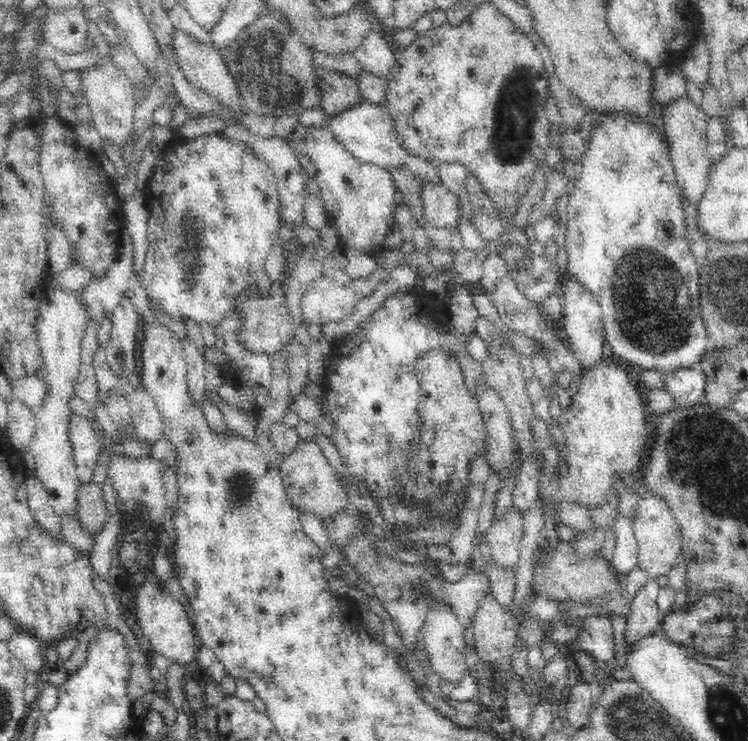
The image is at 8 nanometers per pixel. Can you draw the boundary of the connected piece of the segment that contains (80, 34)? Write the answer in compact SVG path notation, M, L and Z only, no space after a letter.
M44 8L43 14L46 15L45 21L43 22L45 42L48 42L54 48L58 48L58 50L62 50L66 54L78 54L78 52L87 50L89 32L84 11L68 9L60 13Z

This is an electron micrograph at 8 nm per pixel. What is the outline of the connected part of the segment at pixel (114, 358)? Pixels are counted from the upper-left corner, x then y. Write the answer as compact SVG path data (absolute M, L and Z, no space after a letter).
M126 292L118 307L113 311L111 336L105 349L108 365L118 377L128 377L139 371L136 362L138 338L136 332L141 328L141 321L134 311L134 304Z

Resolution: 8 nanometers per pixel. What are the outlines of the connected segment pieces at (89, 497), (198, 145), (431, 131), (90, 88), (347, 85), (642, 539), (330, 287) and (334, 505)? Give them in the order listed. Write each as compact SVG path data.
M82 483L79 486L78 517L86 533L99 533L108 519L106 496L110 491L104 491L98 484Z
M204 134L202 138L196 137L186 142L174 142L172 146L179 146L176 152L163 152L160 156L155 157L153 164L153 172L148 179L144 195L146 202L148 202L148 210L150 211L150 222L148 222L148 251L144 264L144 275L142 286L144 287L148 300L151 300L150 307L153 309L160 309L167 313L171 318L177 320L192 320L198 325L200 323L209 323L210 326L218 324L222 320L222 316L228 311L236 308L236 305L242 300L246 300L248 292L252 290L259 290L259 292L270 292L270 285L273 283L268 278L268 274L264 272L264 264L270 251L280 240L279 228L281 220L278 218L279 214L279 192L277 189L277 177L273 173L273 168L263 156L256 156L253 150L245 144L238 144L225 134Z
M491 2L479 5L476 10L466 14L460 25L450 25L444 22L433 26L426 33L420 33L412 38L410 44L395 49L395 63L389 72L389 85L385 102L385 109L392 115L395 129L403 136L403 144L407 150L412 150L416 156L435 158L437 162L459 162L474 176L477 176L482 188L489 195L495 206L500 209L499 216L510 220L517 212L522 197L526 194L530 180L538 168L538 164L545 162L546 149L550 148L550 119L545 111L547 103L548 74L542 62L542 55L536 52L534 44L526 36L518 33L516 25L504 16Z
M103 61L80 71L84 85L82 95L84 102L91 110L93 126L110 146L116 146L116 148L124 146L130 140L134 122L134 106L136 106L130 80L118 67L114 67L113 64L105 64Z
M322 67L317 70L317 74L321 76L317 82L323 94L321 107L330 117L341 115L365 100L354 77L338 71L325 70Z
M651 491L640 497L632 522L633 534L637 540L638 565L647 573L650 580L655 580L662 574L668 574L674 568L676 558L683 552L683 536L680 526L676 523L673 510L658 494Z
M324 276L310 282L301 301L304 322L323 325L352 314L360 300L352 283L350 286L342 286Z
M313 438L300 439L297 449L291 455L282 456L279 472L288 496L298 511L312 513L322 522L334 522L340 513L346 512L346 490L340 483L336 469L330 466Z

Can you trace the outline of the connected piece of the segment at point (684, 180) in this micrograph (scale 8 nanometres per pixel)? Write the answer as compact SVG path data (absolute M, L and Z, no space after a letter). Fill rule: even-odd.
M688 97L679 98L677 101L665 105L662 114L664 134L669 145L669 153L676 171L678 186L683 190L691 204L697 206L702 200L706 188L708 188L709 172L714 162L714 160L708 158L706 152L706 146L708 146L707 115L701 107L694 104Z

